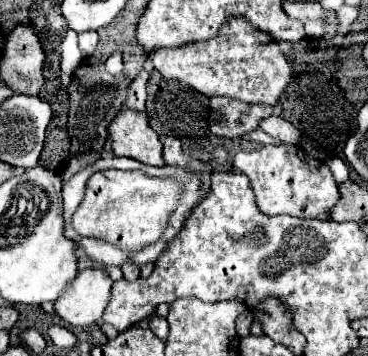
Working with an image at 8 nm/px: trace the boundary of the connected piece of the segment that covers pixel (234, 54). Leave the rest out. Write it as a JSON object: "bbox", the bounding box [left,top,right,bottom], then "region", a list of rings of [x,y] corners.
{"bbox":[151,19,291,107],"region":[[[231,19],[219,37],[209,39],[207,43],[191,43],[175,48],[157,47],[157,51],[151,53],[151,61],[163,77],[179,79],[207,97],[223,95],[229,99],[271,107],[279,105],[281,93],[291,79],[291,67],[279,51],[277,41],[253,29],[245,19]]]}

